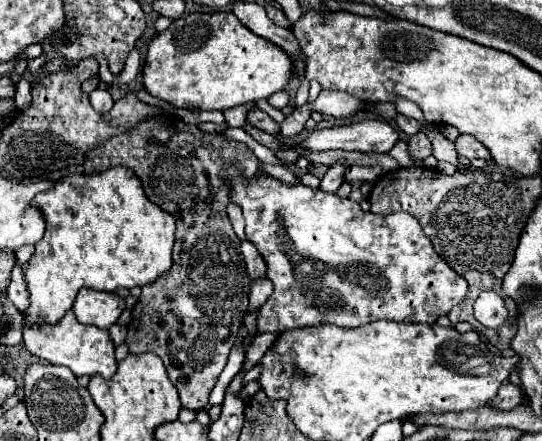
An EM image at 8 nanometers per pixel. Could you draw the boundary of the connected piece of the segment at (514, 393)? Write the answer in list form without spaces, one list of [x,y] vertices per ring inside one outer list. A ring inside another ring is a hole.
[[[512,383],[502,385],[500,391],[498,391],[498,395],[496,395],[496,399],[500,401],[500,403],[496,403],[496,405],[498,405],[496,409],[510,411],[510,409],[514,409],[516,405],[522,403],[522,397],[524,397],[524,395],[522,395],[522,389],[520,389],[518,385],[512,385]]]

